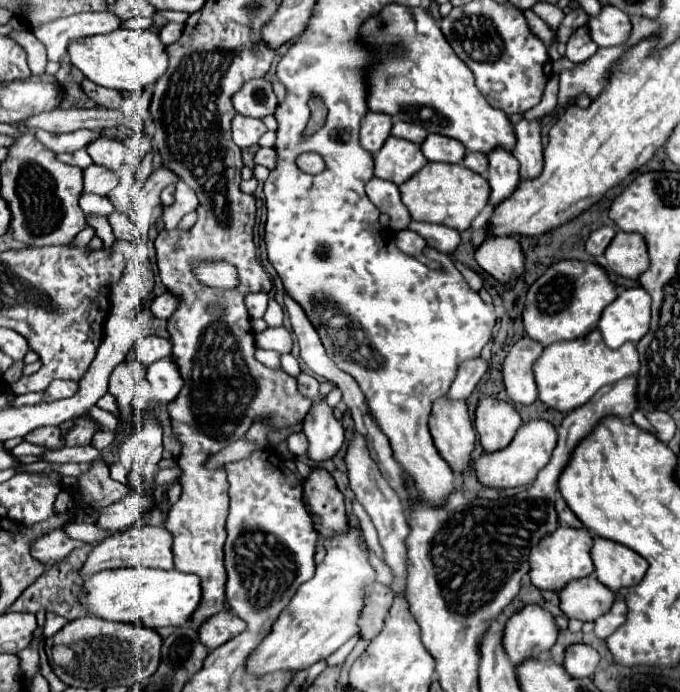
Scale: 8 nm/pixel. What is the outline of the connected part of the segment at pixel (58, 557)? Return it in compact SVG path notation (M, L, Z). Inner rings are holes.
M55 529L53 533L37 539L37 545L33 547L33 557L49 567L63 561L71 551L81 549L85 545L85 541L71 539L63 529Z

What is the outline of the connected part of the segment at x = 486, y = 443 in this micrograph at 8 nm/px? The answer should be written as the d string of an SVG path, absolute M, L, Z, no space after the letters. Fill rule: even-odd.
M481 399L475 411L475 429L485 453L505 449L521 425L519 413L511 403L499 399Z

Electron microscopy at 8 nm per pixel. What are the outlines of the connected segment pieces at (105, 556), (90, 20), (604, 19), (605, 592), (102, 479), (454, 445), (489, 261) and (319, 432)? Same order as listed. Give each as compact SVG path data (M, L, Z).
M141 525L133 527L121 533L115 533L101 541L95 549L91 549L89 557L85 559L81 567L81 575L89 577L97 571L103 569L113 569L113 567L155 567L155 569L173 569L173 553L171 553L173 537L165 527L151 527L151 525Z
M93 11L93 13L77 13L65 19L57 19L37 27L35 37L47 47L49 61L59 61L67 49L67 43L85 35L111 33L123 27L123 19L111 11Z
M611 5L603 7L599 17L589 17L591 37L599 47L617 47L625 45L631 37L631 21L621 13L621 9L613 9Z
M593 575L573 581L573 585L567 585L559 597L561 611L569 619L579 621L595 621L597 617L605 615L615 601L615 593L601 585Z
M97 459L89 465L89 469L79 477L79 491L81 499L93 507L103 509L121 497L127 495L129 487L123 483L117 483L109 477L109 467L103 459Z
M447 397L437 399L429 417L429 431L439 455L457 475L471 467L475 431L465 401L449 401Z
M499 235L485 237L485 241L475 251L475 261L483 271L493 275L501 283L519 277L525 265L521 243L515 237Z
M327 399L315 401L303 417L303 431L309 439L309 457L315 463L331 459L343 445L343 427L333 417L333 409L327 405Z

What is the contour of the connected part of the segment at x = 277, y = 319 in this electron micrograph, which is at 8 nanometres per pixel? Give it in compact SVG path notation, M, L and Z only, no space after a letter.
M269 299L269 307L265 313L265 323L267 327L281 327L283 325L283 309L275 299Z

